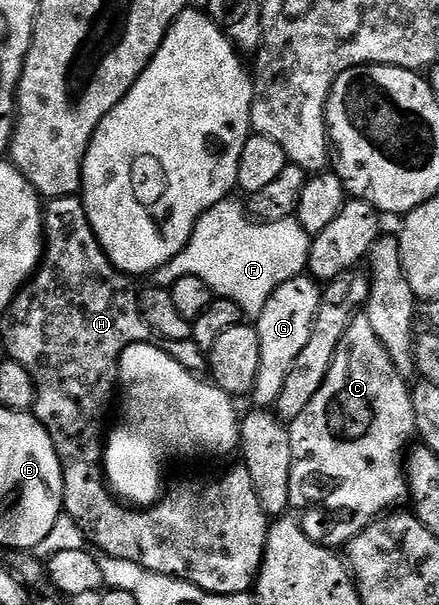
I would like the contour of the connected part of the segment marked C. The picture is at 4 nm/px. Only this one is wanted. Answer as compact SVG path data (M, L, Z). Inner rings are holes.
M369 316L354 317L347 331L343 331L343 339L339 339L339 347L323 387L315 391L315 399L307 403L307 411L303 411L303 415L288 426L291 439L290 506L296 510L309 509L314 505L317 509L337 513L337 522L330 527L329 533L335 540L348 543L372 521L400 506L397 504L409 497L405 458L417 431L416 418L410 382L402 377L387 347L383 347L379 335L375 335Z

